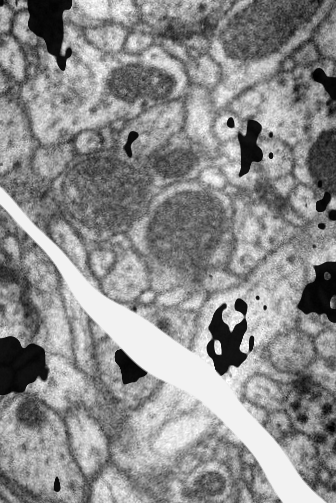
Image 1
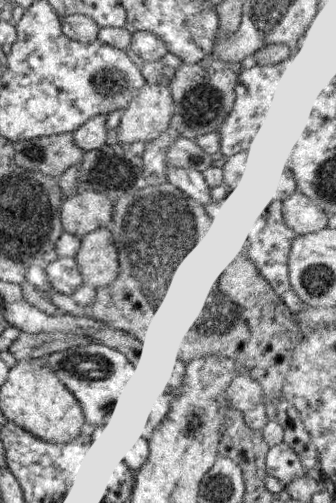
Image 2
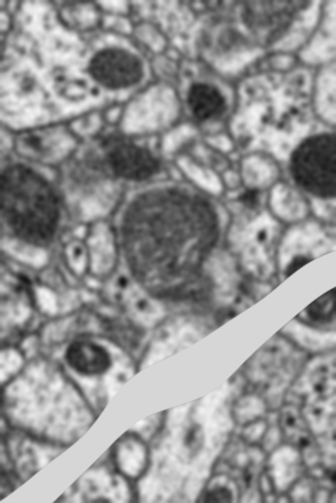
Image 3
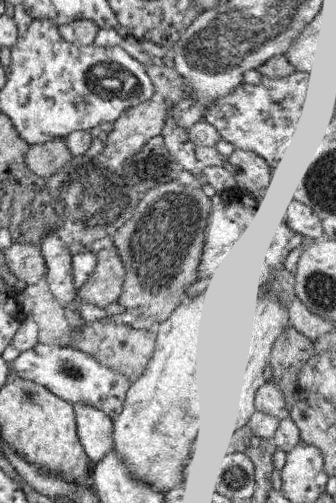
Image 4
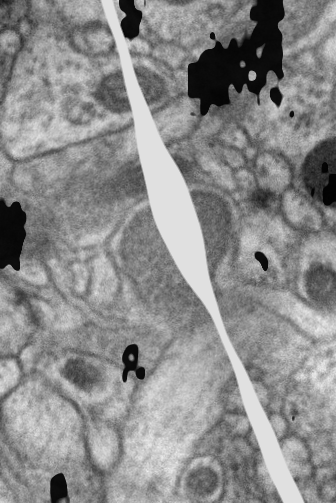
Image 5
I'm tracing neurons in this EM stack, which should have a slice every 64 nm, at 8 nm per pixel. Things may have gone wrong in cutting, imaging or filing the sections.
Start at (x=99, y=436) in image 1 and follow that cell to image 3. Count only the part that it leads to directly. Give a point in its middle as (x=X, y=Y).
(x=131, y=454)

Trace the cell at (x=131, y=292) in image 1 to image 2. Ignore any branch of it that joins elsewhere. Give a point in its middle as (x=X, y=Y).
(x=98, y=257)

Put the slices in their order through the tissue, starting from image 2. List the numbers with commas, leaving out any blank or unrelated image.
2, 3, 5, 4, 1

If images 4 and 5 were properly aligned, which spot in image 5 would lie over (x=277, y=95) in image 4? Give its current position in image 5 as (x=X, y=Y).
(x=304, y=92)

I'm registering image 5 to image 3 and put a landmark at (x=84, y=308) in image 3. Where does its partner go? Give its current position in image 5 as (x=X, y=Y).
(x=85, y=327)

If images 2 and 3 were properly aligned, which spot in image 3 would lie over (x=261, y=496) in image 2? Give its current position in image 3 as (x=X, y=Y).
(x=258, y=502)

